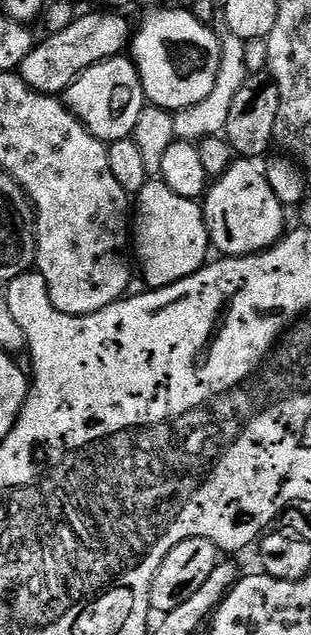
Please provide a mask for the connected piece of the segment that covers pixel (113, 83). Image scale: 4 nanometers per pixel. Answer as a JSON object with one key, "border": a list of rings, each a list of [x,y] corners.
{"border":[[[126,54],[102,60],[84,70],[67,86],[64,103],[87,130],[103,142],[131,139],[140,114],[148,107],[138,67]]]}

